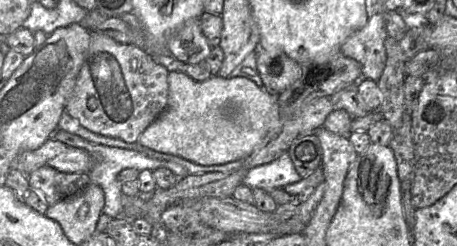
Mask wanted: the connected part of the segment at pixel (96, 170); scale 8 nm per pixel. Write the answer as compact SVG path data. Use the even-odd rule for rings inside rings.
M56 128L55 132L51 135L51 138L71 147L84 149L90 153L94 164L89 170L88 176L91 179L91 183L94 183L102 188L105 196L103 212L108 214L112 219L122 216L122 192L121 180L119 179L119 173L122 170L134 168L138 171L142 171L144 169L154 171L157 168L166 167L171 170L177 176L177 178L182 178L188 174L186 169L177 163L152 158L145 153L131 149L95 144L83 139L78 135L58 128Z

